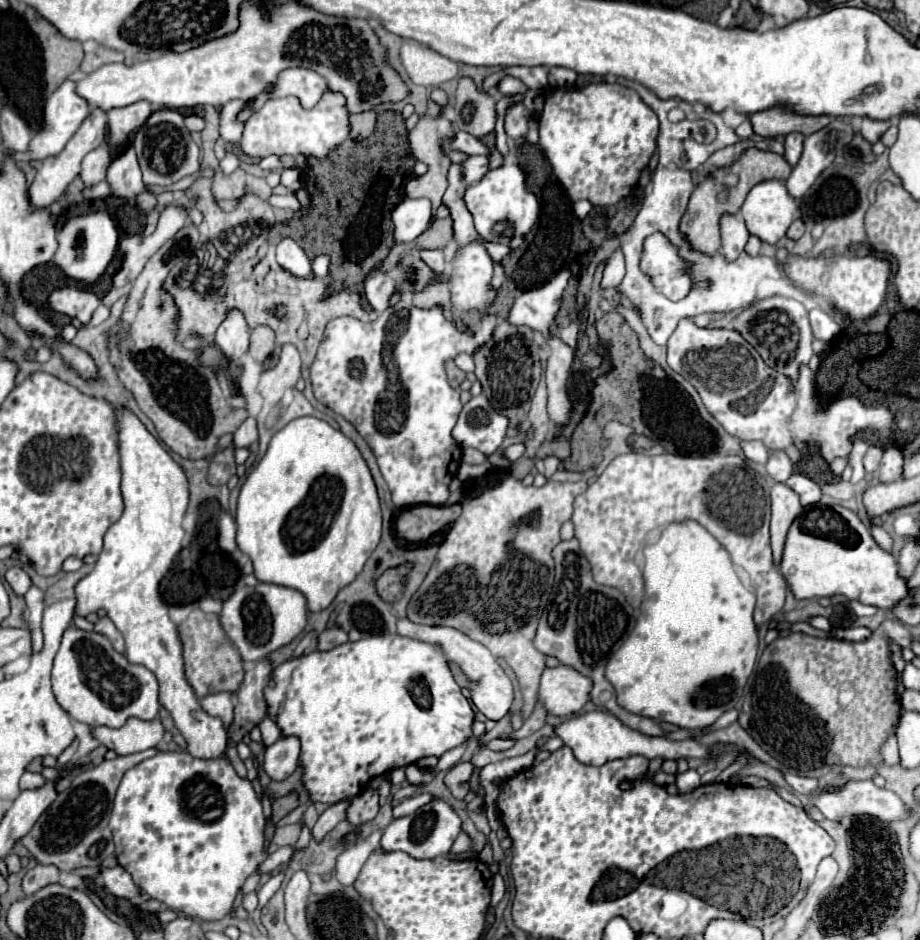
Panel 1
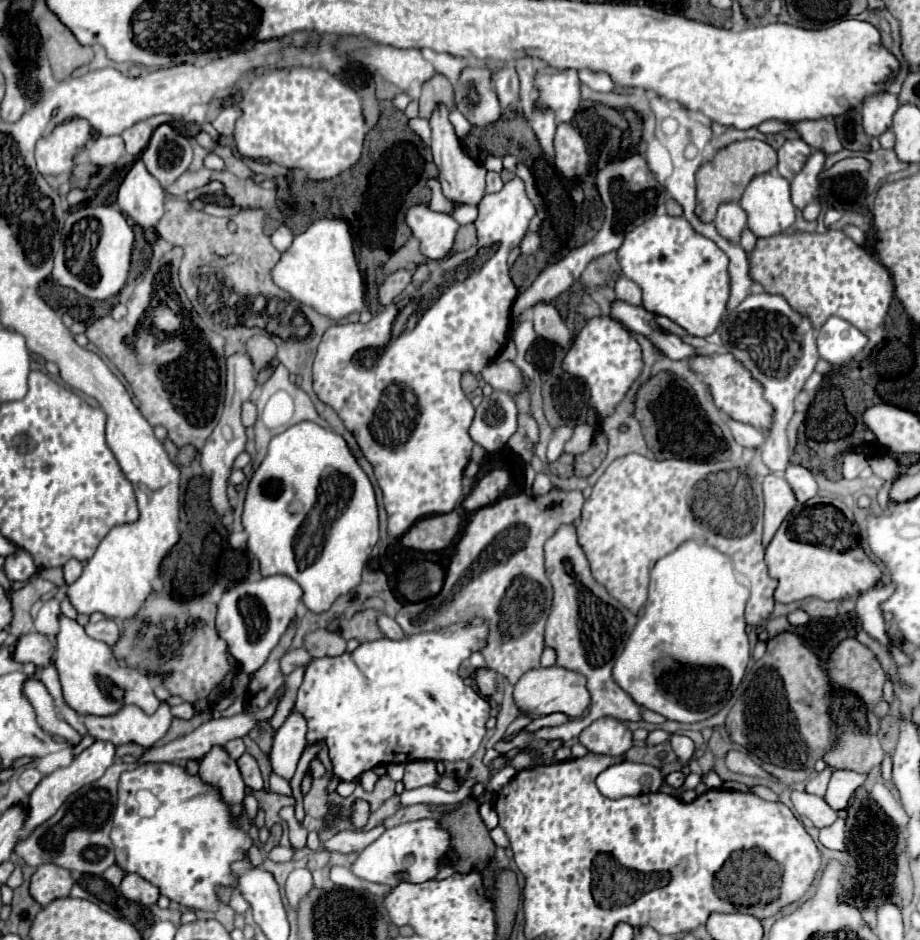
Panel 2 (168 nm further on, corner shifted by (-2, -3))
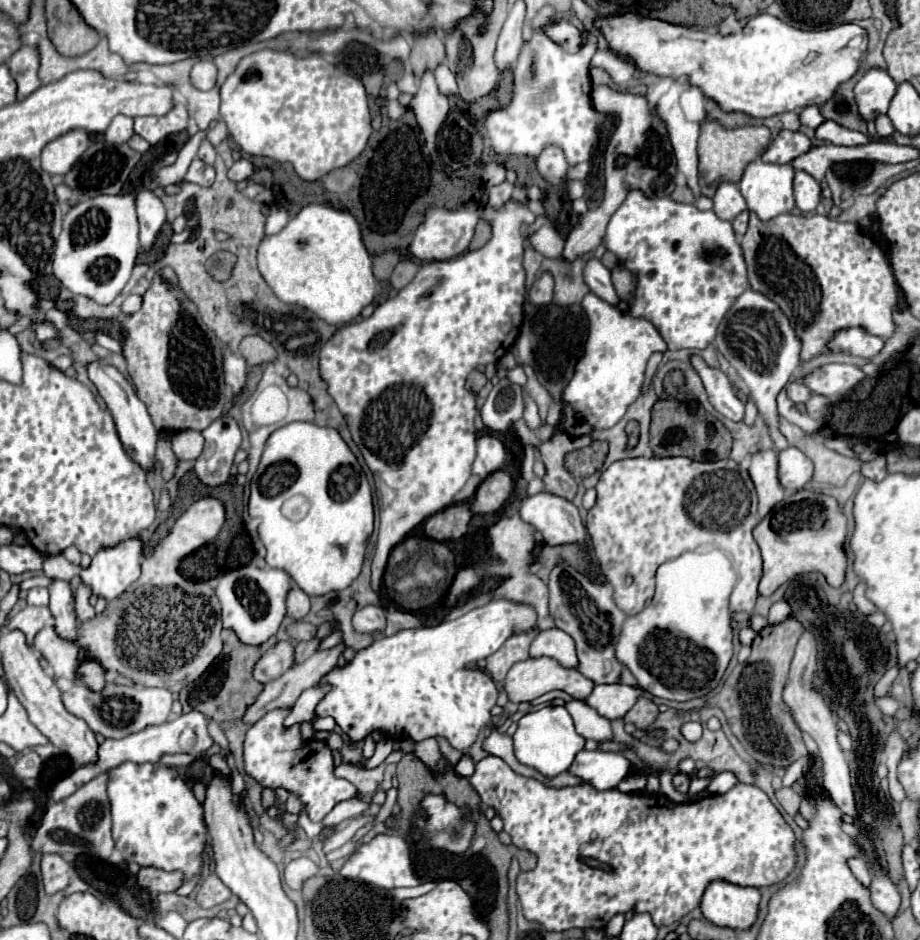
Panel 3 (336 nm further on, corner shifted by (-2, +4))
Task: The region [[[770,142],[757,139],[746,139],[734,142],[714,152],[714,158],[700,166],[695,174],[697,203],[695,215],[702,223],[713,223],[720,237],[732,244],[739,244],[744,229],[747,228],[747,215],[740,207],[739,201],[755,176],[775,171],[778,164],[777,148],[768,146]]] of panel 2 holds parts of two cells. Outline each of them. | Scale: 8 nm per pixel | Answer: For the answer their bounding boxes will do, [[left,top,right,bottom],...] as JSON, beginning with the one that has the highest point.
[[695,139,778,223],[713,202,747,244]]

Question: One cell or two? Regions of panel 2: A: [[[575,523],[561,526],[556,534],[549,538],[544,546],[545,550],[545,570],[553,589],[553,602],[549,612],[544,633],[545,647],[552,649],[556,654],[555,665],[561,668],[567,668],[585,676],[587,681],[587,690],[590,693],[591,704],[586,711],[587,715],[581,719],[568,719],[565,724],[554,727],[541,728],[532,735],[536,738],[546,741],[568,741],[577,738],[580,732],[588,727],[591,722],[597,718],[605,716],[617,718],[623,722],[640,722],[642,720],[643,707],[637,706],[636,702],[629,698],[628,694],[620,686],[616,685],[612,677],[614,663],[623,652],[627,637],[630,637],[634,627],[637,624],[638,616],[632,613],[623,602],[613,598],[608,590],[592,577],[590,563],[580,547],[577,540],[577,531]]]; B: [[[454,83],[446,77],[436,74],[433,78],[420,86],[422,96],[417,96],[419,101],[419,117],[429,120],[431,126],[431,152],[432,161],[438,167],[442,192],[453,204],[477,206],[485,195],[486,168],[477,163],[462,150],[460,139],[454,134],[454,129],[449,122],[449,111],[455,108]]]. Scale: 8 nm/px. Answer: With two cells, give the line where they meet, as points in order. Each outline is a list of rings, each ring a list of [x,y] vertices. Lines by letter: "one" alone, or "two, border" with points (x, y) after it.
A: one
B: two, border (449, 110), (441, 104), (431, 114), (429, 119)

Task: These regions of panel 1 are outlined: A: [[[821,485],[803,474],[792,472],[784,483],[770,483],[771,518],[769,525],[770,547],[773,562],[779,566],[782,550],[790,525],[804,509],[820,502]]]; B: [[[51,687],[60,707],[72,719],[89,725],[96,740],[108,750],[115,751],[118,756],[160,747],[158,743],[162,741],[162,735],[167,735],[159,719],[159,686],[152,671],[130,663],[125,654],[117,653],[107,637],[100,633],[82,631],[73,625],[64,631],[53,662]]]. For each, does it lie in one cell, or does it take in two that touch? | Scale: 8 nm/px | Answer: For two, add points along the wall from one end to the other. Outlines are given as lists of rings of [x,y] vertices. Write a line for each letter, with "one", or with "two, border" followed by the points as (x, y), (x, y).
A: two, border (785, 484), (798, 496), (799, 502), (804, 508)
B: two, border (158, 717), (146, 720), (130, 716), (119, 727), (104, 724), (90, 727)

